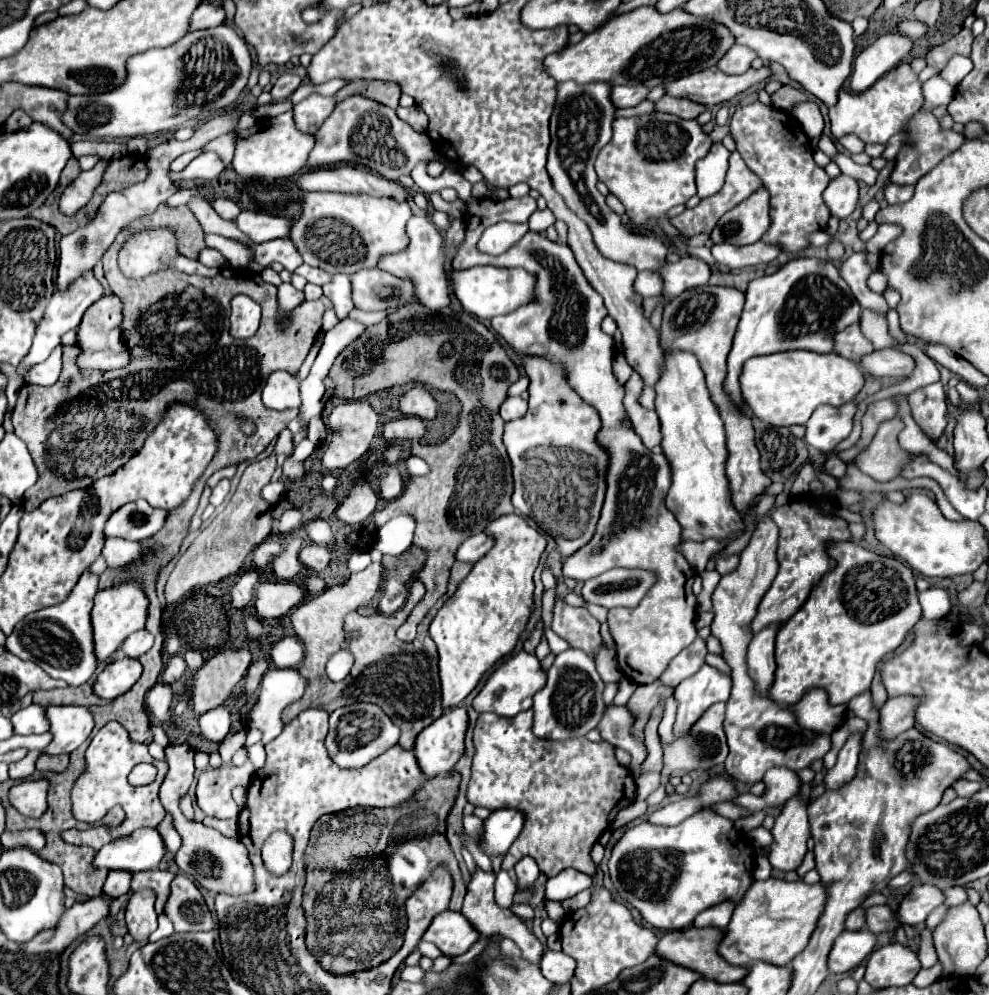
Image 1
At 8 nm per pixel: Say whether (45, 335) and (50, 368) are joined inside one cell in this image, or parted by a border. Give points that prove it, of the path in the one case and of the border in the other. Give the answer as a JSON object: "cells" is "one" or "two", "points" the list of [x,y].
{"cells":"two","points":[[24,379],[28,368],[44,362],[52,353],[52,350],[60,345]]}

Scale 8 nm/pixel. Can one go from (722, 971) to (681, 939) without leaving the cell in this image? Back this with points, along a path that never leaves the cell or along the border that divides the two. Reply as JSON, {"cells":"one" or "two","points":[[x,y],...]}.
{"cells":"one","points":[[702,959]]}

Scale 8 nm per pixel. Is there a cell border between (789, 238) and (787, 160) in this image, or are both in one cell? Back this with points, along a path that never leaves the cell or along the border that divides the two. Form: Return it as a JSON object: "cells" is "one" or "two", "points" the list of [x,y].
{"cells":"one","points":[[791,238],[797,189]]}

